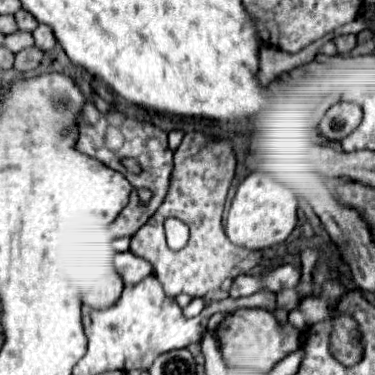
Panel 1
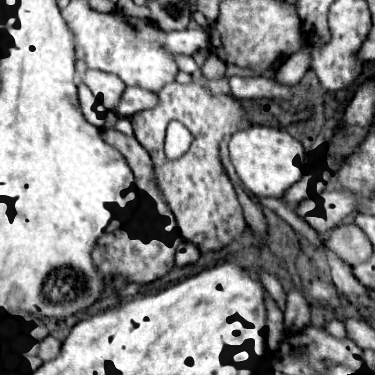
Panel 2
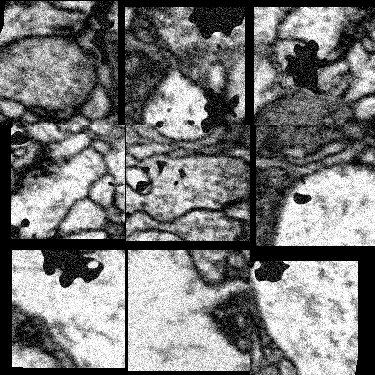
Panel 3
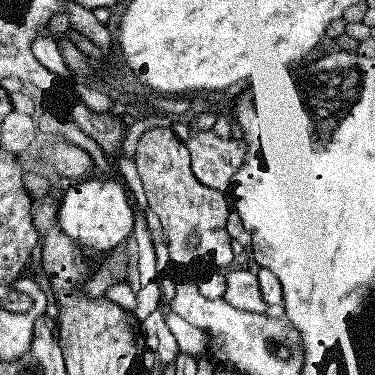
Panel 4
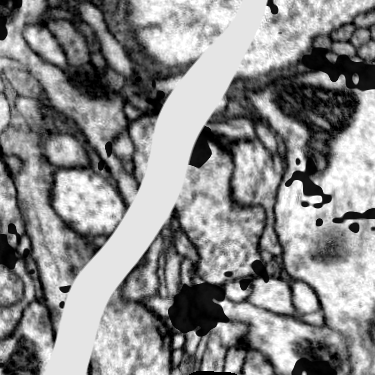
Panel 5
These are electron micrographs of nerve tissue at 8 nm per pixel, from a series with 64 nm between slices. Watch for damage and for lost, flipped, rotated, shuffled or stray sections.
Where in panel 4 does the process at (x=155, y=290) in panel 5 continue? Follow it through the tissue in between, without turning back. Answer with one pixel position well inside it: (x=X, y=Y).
(x=114, y=269)

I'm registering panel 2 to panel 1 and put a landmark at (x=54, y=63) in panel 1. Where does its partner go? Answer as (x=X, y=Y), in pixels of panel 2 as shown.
(x=56, y=321)

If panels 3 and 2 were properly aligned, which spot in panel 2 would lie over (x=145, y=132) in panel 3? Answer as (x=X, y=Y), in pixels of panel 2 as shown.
(x=223, y=132)

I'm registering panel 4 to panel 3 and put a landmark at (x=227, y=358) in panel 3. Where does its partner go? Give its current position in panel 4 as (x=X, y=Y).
(x=371, y=101)

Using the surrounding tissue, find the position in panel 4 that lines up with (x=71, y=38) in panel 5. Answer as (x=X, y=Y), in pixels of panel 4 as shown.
(x=83, y=58)

